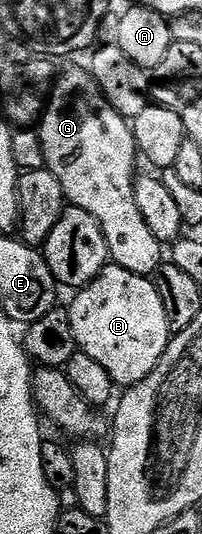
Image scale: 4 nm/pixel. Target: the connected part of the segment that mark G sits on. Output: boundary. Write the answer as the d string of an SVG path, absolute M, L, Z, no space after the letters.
M90 68L67 69L64 73L62 70L56 76L55 84L51 86L51 96L48 97L47 106L38 122L37 132L45 151L46 169L57 175L57 183L61 183L61 191L68 206L89 211L89 215L101 223L110 260L125 267L125 271L133 271L142 277L151 277L156 273L165 261L165 245L156 239L153 231L149 231L145 219L141 219L141 211L137 211L135 136L131 134L128 118L122 117L97 87Z

